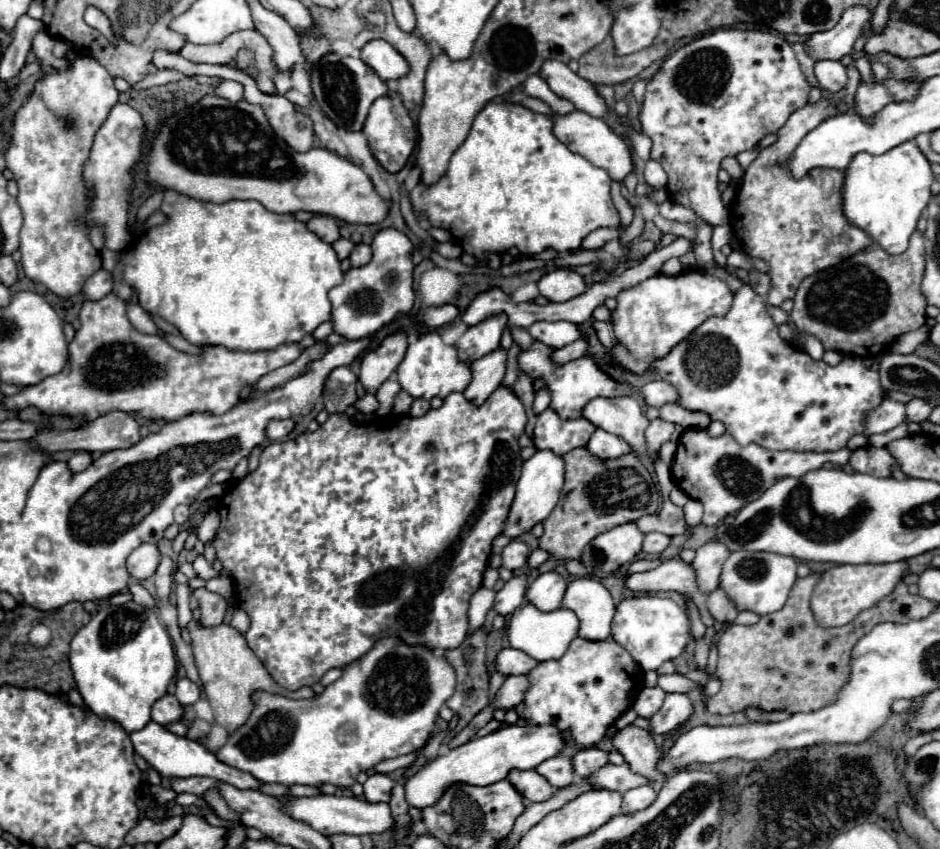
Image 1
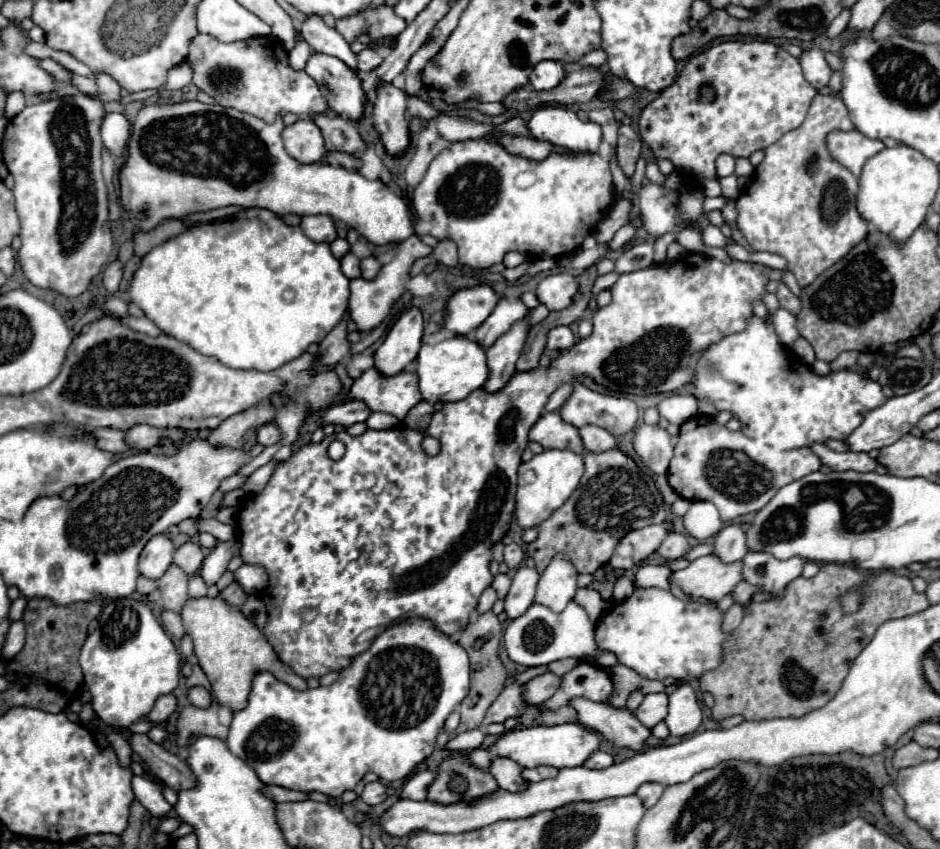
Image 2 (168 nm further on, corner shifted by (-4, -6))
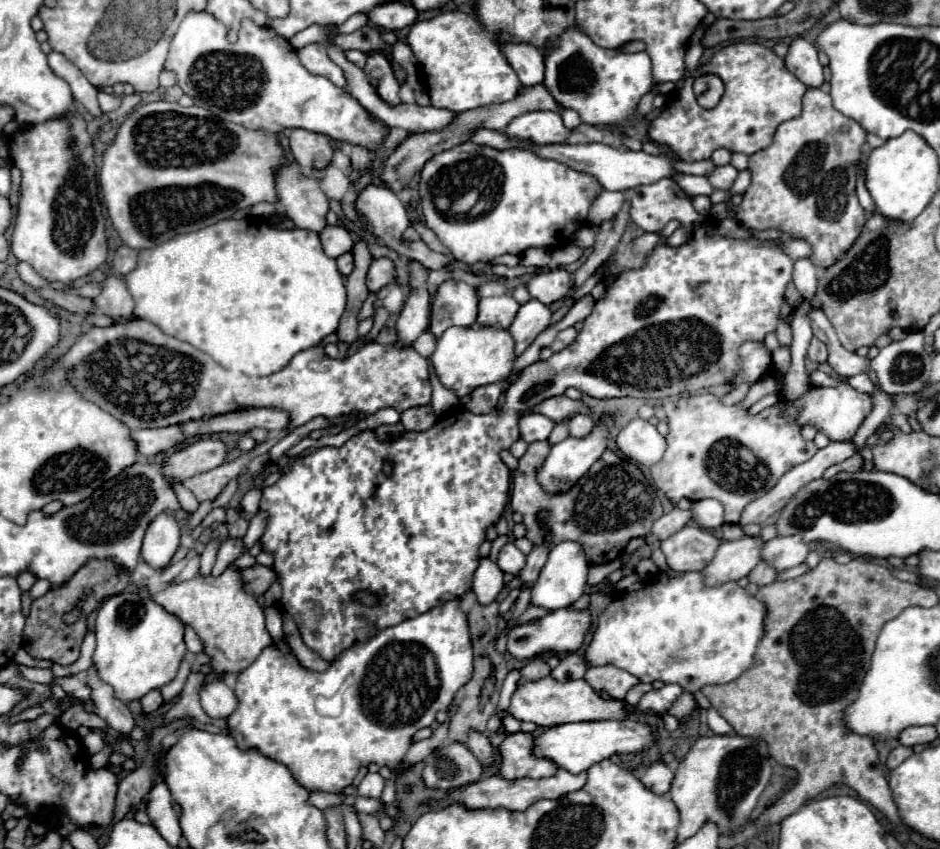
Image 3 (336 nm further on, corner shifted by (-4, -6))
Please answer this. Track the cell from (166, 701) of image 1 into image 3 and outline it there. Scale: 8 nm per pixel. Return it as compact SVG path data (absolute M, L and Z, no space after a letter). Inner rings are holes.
M153 689L153 691L145 693L145 695L139 699L139 703L141 703L141 709L143 709L145 713L157 711L157 709L161 707L161 693L159 693L159 689Z

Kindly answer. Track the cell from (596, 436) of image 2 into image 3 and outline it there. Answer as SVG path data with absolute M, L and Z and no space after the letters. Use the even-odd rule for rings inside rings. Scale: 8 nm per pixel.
M579 413L569 423L569 435L573 435L573 437L585 437L585 435L591 433L593 425L595 425L595 421L591 419L591 415Z

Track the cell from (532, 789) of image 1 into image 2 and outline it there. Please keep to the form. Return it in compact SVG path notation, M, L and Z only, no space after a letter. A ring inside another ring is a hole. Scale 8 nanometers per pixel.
M495 759L489 771L495 777L497 785L505 791L517 793L517 791L525 791L525 787L529 787L529 781L525 781L521 775L523 769L511 759Z

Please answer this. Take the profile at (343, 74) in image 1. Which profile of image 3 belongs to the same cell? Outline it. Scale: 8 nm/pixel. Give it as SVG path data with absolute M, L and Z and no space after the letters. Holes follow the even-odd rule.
M311 43L309 47L301 47L301 51L297 51L297 55L309 73L327 77L337 87L343 87L343 89L347 87L347 79L345 79L343 71L329 59L327 47L323 43Z

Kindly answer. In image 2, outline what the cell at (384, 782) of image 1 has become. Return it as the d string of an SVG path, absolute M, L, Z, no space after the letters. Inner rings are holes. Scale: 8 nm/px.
M375 781L375 783L367 783L365 785L365 791L361 795L361 799L367 803L367 805L379 805L387 799L387 791L385 791L385 785L381 781Z

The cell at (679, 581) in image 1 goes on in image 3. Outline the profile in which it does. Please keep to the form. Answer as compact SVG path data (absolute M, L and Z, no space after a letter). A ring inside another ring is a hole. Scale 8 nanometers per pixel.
M745 535L735 541L721 543L713 563L703 569L707 585L719 585L725 581L739 581L753 571L753 567L761 561L761 547L765 543L753 535Z

